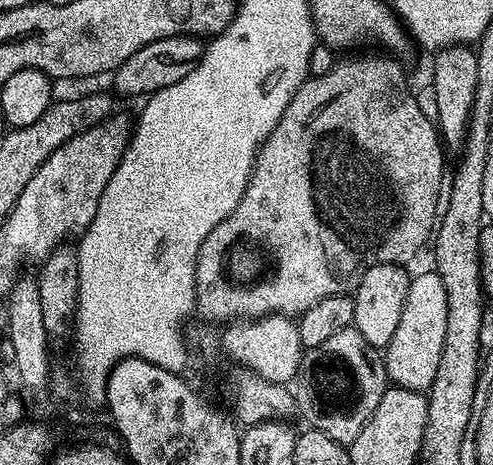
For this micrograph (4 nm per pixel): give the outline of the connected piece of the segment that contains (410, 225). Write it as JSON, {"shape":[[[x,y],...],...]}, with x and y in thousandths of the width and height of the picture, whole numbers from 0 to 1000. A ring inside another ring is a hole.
{"shape":[[[787,116],[777,118],[779,120],[730,120],[724,129],[692,127],[669,151],[669,159],[653,159],[651,163],[637,163],[619,172],[617,183],[596,202],[596,211],[588,219],[588,228],[580,228],[580,237],[572,245],[564,271],[556,271],[556,280],[540,297],[540,305],[527,314],[525,329],[519,338],[519,353],[511,359],[511,381],[503,385],[503,398],[491,417],[491,426],[483,434],[483,443],[448,482],[434,486],[434,495],[426,499],[418,512],[418,520],[410,525],[402,542],[402,563],[398,566],[398,660],[404,677],[410,675],[422,686],[416,690],[438,692],[430,688],[462,688],[460,692],[487,692],[497,684],[525,684],[562,675],[586,684],[606,684],[621,667],[629,667],[629,658],[637,658],[637,649],[645,649],[653,641],[700,634],[700,630],[716,617],[718,604],[728,596],[730,587],[738,583],[742,559],[746,568],[807,568],[813,572],[828,572],[834,570],[834,559],[858,538],[860,523],[864,523],[866,516],[870,523],[870,518],[878,514],[880,492],[888,482],[888,458],[897,447],[897,406],[905,396],[905,361],[901,370],[901,327],[905,329],[905,318],[892,299],[892,288],[886,269],[880,265],[878,252],[856,245],[856,237],[844,217],[842,196],[838,196],[834,187],[828,191],[828,172],[819,166],[819,155],[811,148],[809,133],[803,131],[809,127],[797,125]]]}

